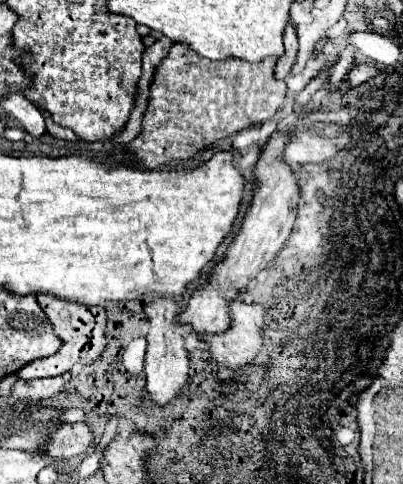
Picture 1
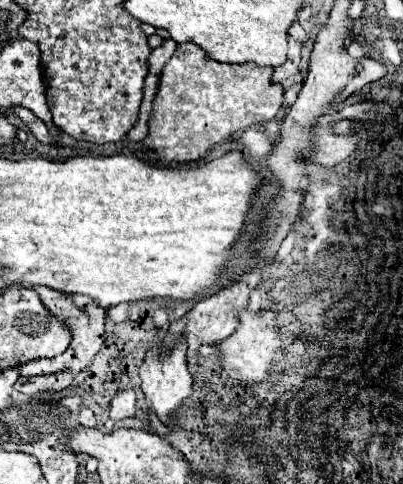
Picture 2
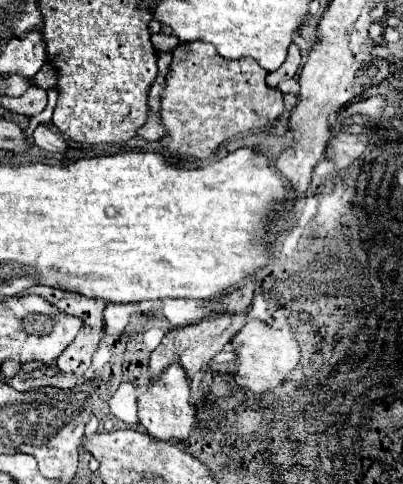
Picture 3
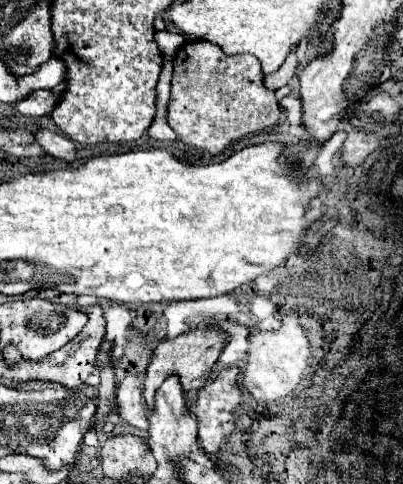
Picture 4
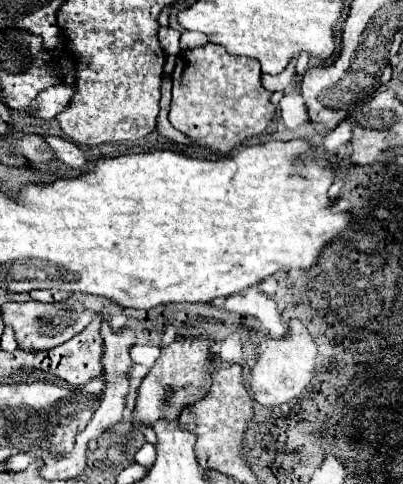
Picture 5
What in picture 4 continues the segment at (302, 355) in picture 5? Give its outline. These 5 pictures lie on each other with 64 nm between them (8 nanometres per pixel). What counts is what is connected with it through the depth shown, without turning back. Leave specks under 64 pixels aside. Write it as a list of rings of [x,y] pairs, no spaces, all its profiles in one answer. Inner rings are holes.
[[[288,316],[282,324],[282,328],[278,332],[258,332],[250,338],[250,360],[248,366],[244,368],[244,388],[262,402],[262,404],[270,404],[274,400],[282,400],[288,394],[292,394],[298,384],[304,378],[304,372],[310,364],[312,358],[312,350],[310,350],[310,342],[306,338],[304,328],[300,326],[300,322],[292,316]]]

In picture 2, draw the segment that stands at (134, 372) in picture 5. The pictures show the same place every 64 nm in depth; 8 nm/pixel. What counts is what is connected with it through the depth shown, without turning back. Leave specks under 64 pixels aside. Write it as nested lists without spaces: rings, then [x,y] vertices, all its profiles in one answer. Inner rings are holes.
[[[132,388],[120,390],[114,400],[110,402],[110,417],[105,424],[105,431],[112,432],[115,429],[117,420],[134,418],[136,414],[136,394]]]

